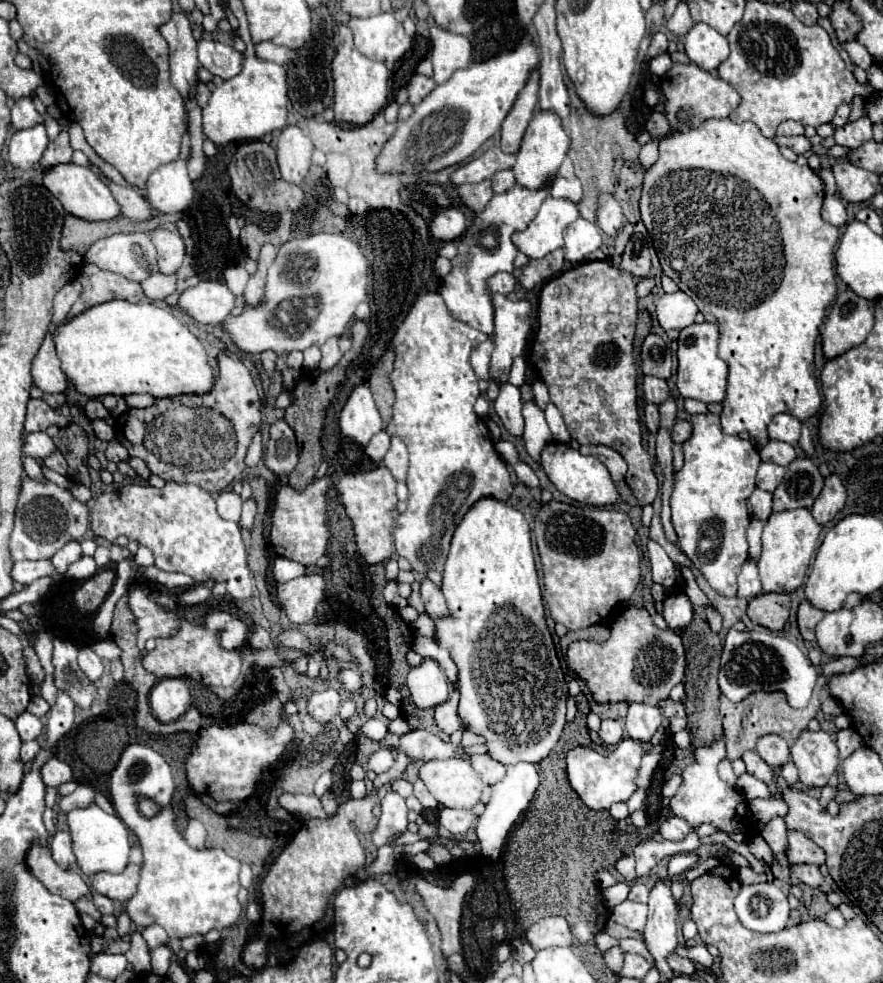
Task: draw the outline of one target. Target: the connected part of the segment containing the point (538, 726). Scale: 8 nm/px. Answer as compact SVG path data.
M496 497L476 501L454 531L444 567L442 593L452 617L436 621L438 645L450 651L460 669L458 715L462 723L468 725L472 733L480 733L488 739L486 747L492 759L504 765L518 761L540 763L548 757L564 729L568 687L552 635L546 627L530 527L524 515Z

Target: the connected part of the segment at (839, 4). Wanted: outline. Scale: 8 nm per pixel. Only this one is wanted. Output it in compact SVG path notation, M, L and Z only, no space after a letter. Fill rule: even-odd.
M836 1L836 3L832 5L830 21L832 21L834 29L836 29L836 35L838 35L838 41L840 41L840 43L856 39L856 33L862 29L860 17L850 11L848 1Z

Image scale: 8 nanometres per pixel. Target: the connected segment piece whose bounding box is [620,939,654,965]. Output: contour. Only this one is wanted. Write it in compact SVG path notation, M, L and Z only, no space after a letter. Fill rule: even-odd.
M620 939L620 947L626 951L626 953L638 953L642 957L646 957L646 961L650 961L650 965L654 965L654 959L650 957L650 951L646 949L646 945L638 939Z

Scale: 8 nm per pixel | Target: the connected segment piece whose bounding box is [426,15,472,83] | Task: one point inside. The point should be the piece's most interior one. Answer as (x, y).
(449, 53)

